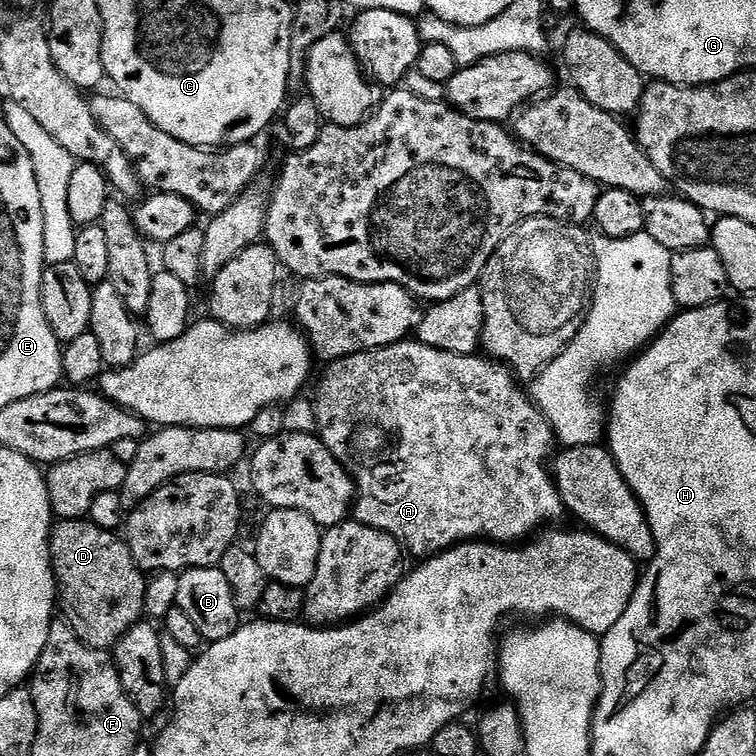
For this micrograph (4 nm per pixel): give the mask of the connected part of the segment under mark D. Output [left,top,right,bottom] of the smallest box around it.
[50,518,149,649]

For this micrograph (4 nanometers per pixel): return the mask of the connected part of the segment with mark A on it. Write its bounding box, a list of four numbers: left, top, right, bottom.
[316,342,566,558]

